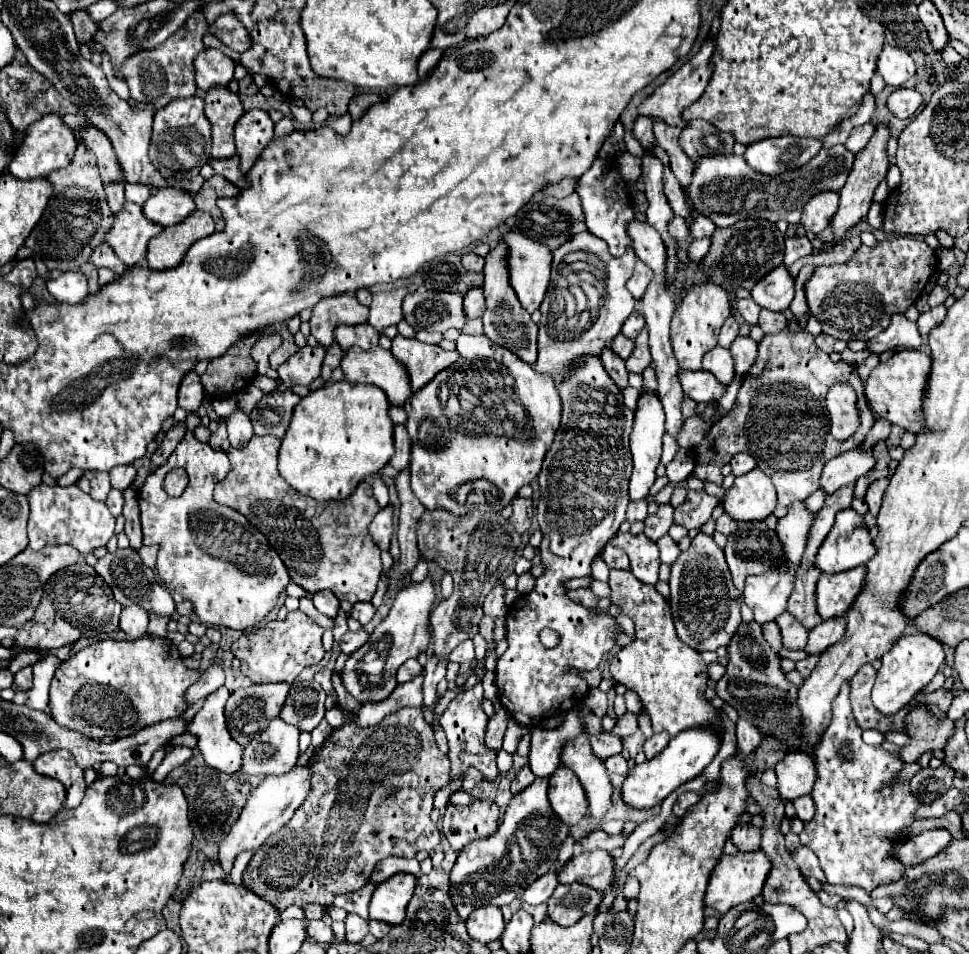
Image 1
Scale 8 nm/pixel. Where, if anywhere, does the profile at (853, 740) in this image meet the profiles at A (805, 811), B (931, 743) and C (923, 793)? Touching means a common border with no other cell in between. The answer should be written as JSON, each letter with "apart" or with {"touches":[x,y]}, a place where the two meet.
{"A":{"touches":[814,808]},"B":{"touches":[901,758]},"C":{"touches":[913,792]}}

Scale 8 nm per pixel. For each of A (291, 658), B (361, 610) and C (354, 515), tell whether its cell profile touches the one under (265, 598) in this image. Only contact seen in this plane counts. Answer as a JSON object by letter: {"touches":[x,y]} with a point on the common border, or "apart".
{"A":{"touches":[250,628]},"B":"apart","C":{"touches":[248,518]}}

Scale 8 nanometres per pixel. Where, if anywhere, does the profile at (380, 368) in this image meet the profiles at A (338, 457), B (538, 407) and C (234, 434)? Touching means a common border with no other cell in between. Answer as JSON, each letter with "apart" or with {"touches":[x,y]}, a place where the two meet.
{"A":{"touches":[371,384]},"B":{"touches":[407,400]},"C":"apart"}

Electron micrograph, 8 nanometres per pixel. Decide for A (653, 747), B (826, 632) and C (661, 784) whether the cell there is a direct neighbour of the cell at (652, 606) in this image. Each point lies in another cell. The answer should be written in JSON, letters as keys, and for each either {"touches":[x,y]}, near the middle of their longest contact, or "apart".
{"A":{"touches":[663,730]},"B":"apart","C":{"touches":[698,727]}}

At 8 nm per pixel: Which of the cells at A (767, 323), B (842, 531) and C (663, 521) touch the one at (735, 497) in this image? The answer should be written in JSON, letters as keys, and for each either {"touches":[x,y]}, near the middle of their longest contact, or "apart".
{"A":"apart","B":"apart","C":"apart"}

